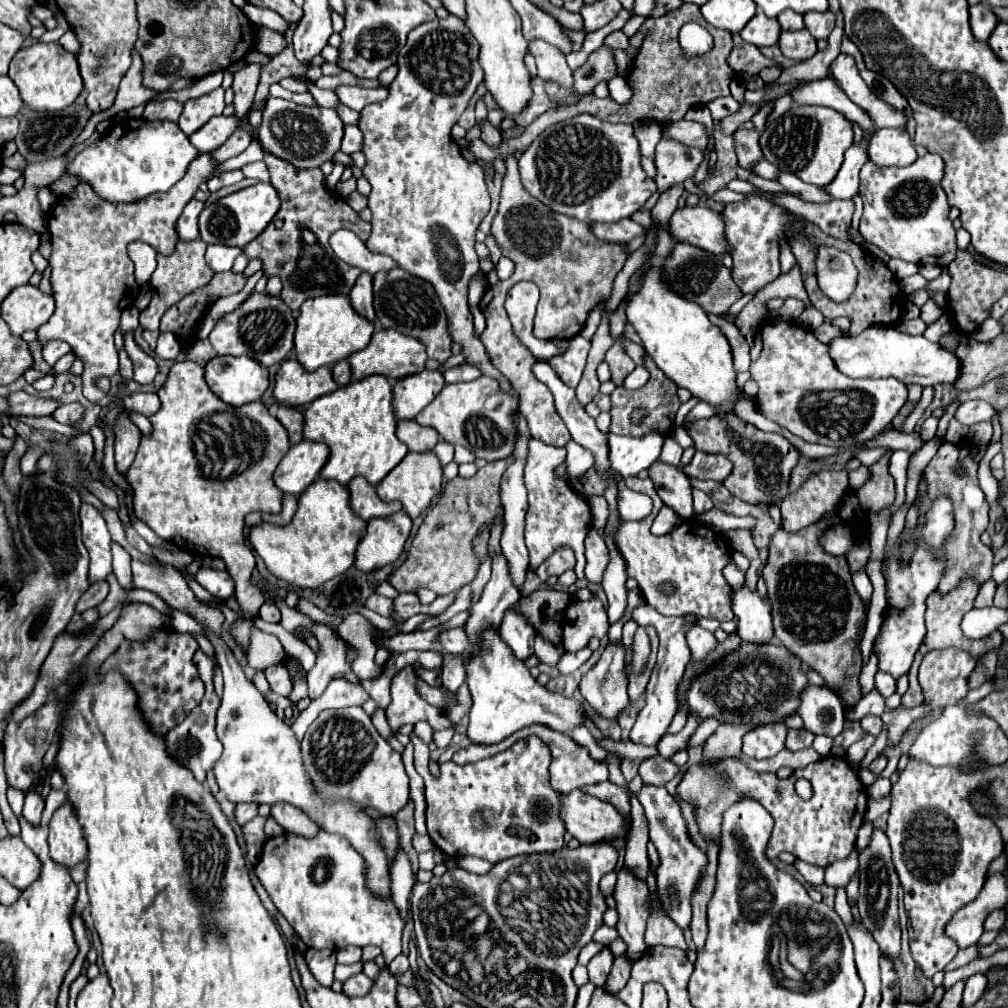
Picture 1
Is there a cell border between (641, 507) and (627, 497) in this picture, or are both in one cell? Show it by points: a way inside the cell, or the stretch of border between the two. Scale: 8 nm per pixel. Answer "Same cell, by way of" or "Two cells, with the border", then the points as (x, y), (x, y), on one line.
Same cell, by way of (634, 503)

